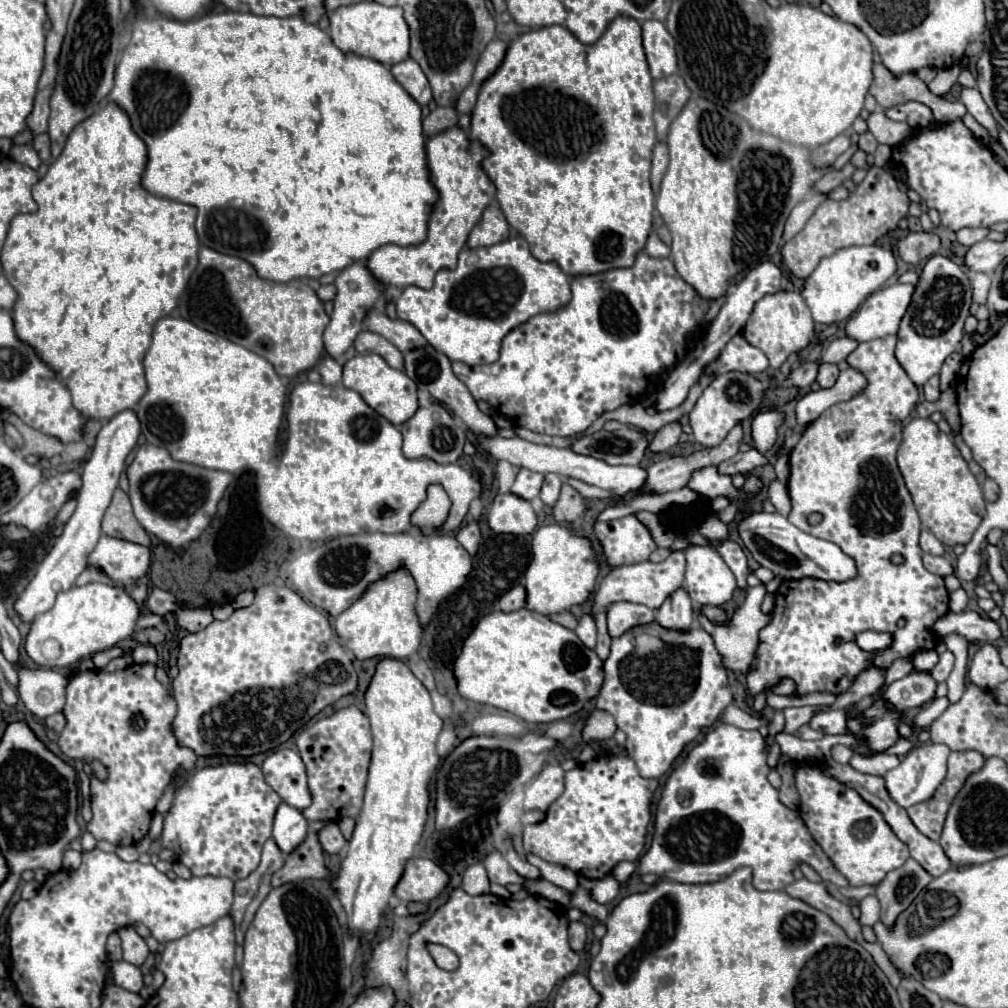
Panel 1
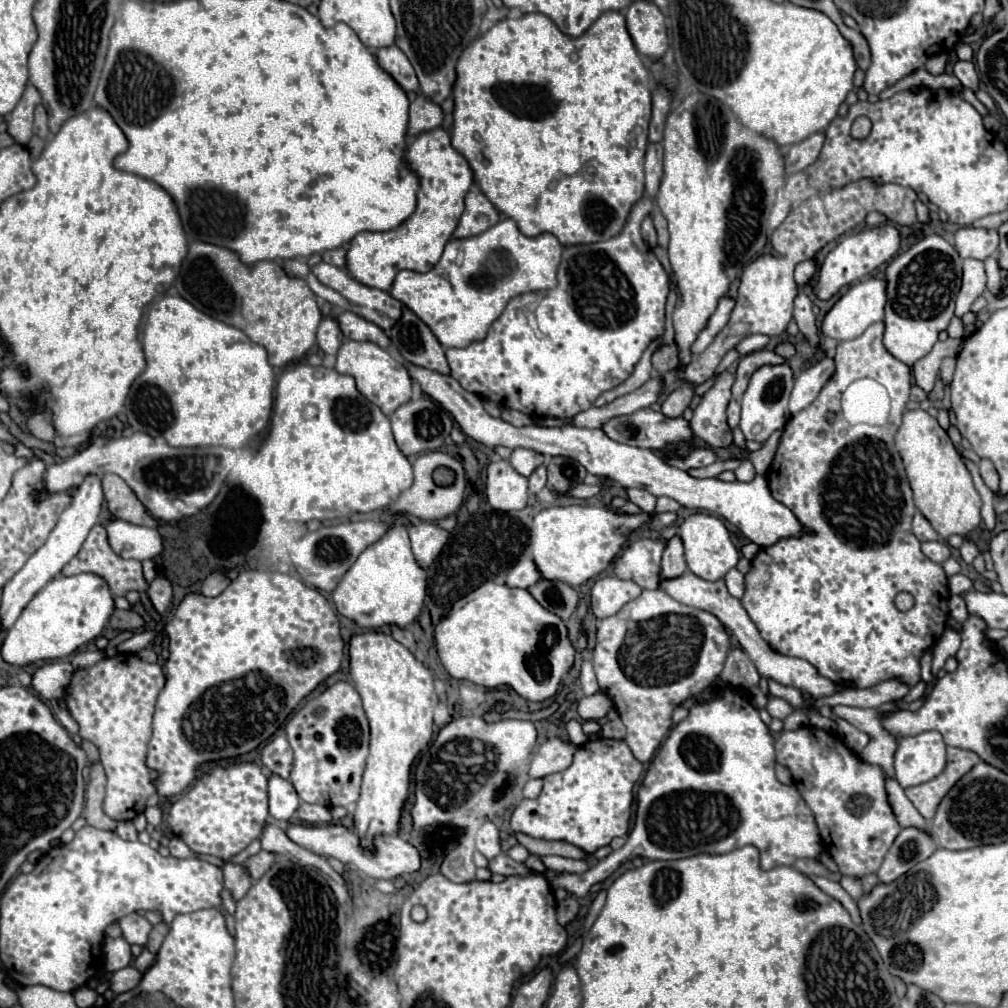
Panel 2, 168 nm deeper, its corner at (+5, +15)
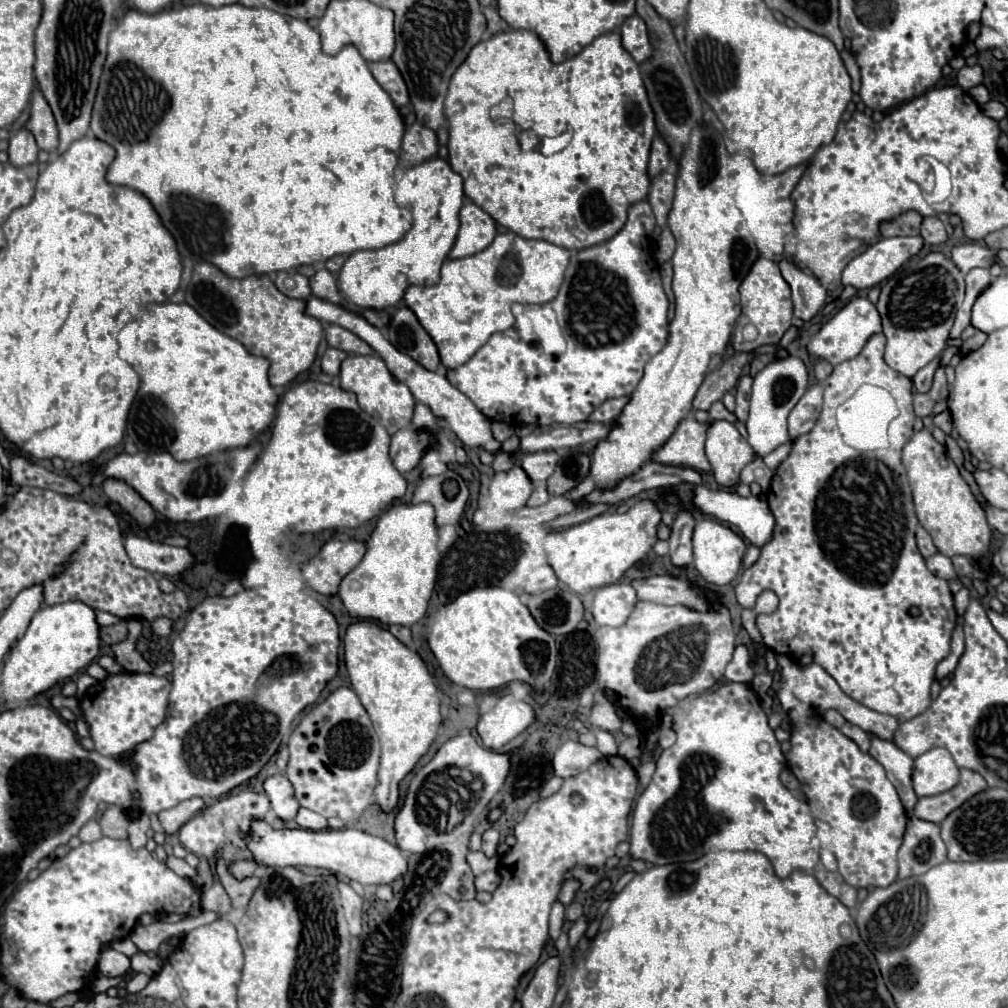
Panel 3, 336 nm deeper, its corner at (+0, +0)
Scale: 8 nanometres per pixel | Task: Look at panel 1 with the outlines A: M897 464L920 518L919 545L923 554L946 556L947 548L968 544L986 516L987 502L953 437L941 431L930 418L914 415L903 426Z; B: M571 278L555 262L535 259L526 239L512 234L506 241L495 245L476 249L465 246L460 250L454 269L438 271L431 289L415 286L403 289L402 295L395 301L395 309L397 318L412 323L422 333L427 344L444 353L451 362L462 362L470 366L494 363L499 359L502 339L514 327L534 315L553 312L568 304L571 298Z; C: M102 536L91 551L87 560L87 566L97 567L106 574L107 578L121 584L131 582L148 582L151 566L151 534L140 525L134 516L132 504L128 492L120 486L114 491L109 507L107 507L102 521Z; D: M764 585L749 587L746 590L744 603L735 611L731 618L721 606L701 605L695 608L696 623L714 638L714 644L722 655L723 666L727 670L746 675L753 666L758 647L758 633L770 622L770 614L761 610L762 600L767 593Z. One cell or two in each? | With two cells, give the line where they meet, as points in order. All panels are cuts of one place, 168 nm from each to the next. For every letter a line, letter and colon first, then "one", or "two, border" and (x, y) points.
A: two, border (922, 529), (924, 527), (927, 528), (946, 548)
B: one
C: two, border (103, 534), (124, 538), (149, 547)
D: two, border (699, 607), (699, 610), (713, 622), (726, 622), (729, 618)

